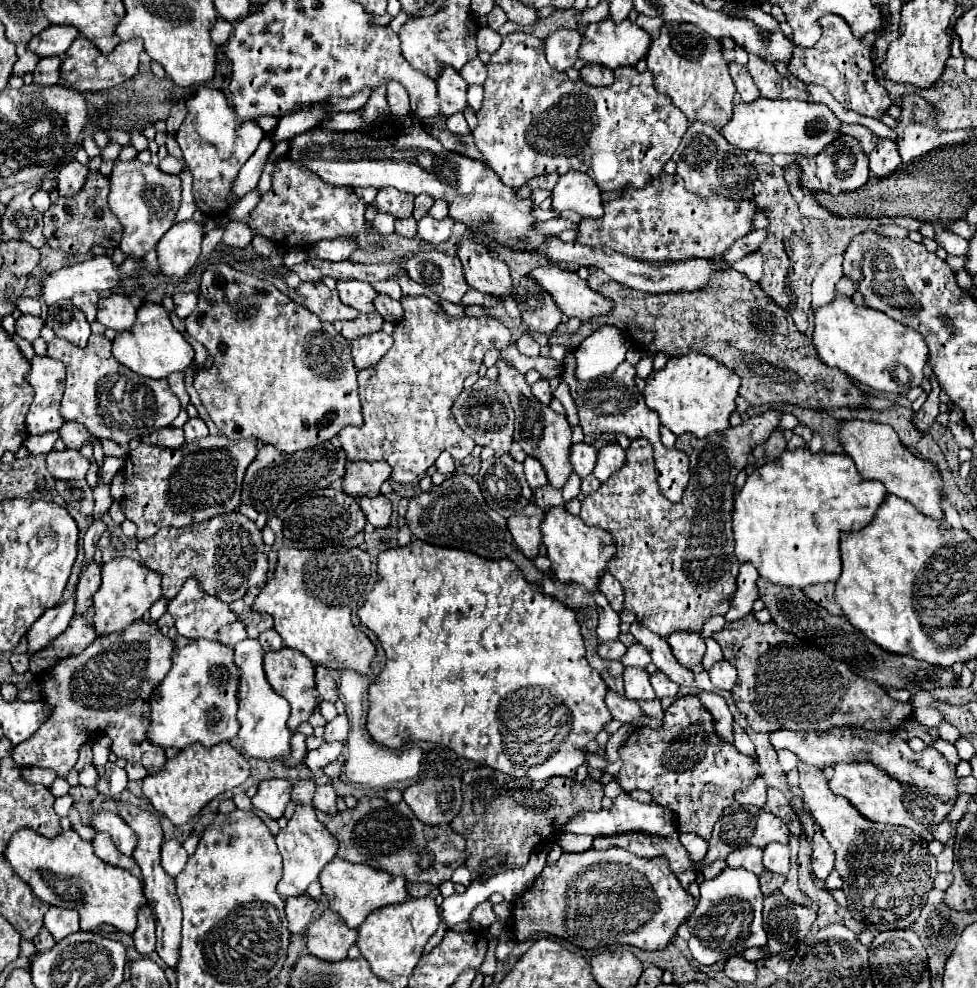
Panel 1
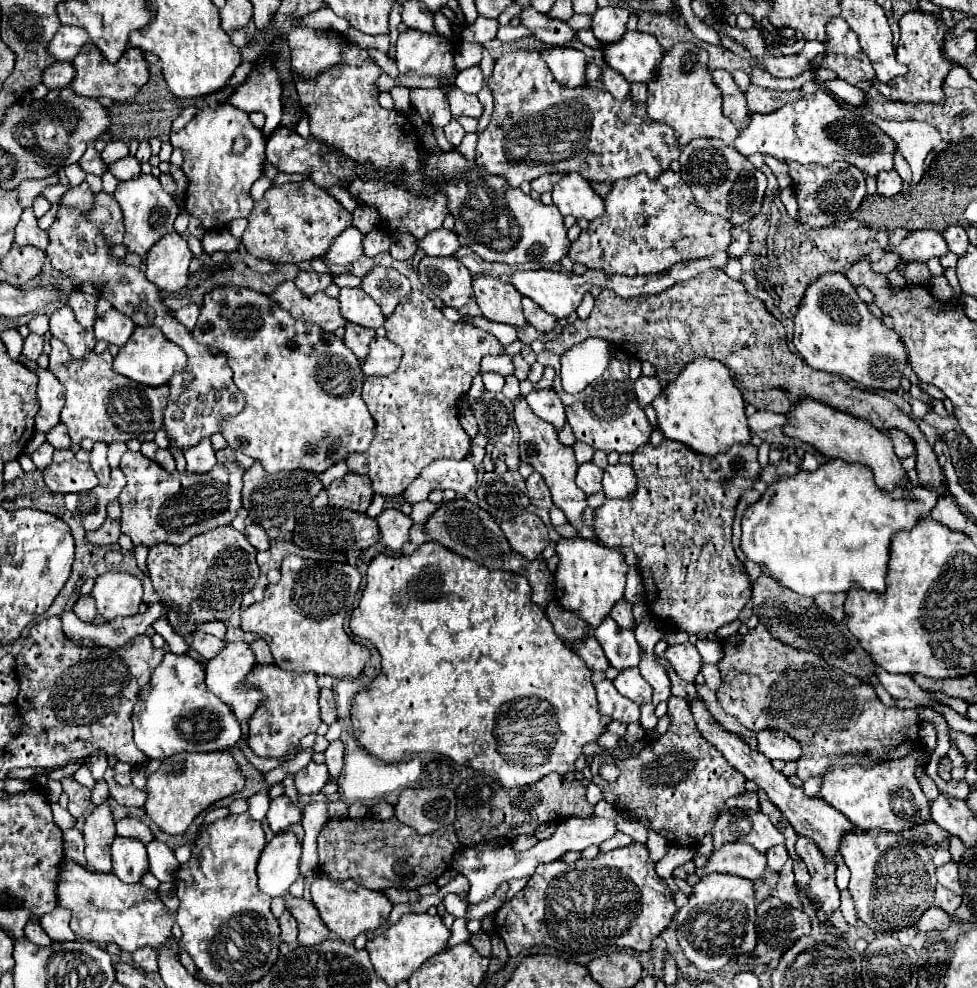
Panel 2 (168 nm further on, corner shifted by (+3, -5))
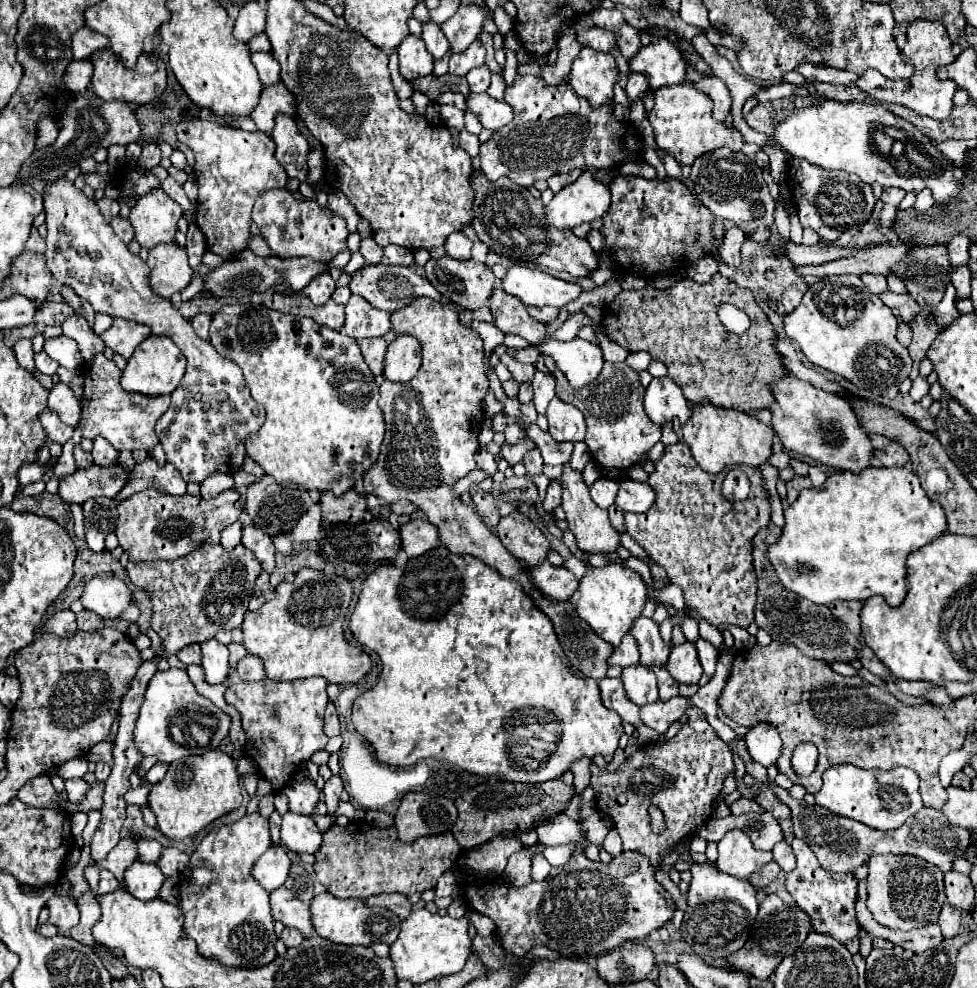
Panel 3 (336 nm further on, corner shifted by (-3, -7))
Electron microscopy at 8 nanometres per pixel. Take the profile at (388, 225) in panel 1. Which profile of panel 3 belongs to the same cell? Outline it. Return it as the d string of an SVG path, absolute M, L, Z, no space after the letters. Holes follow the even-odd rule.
M367 237L361 241L361 255L365 257L367 263L381 263L383 261L383 249L375 243L373 237Z

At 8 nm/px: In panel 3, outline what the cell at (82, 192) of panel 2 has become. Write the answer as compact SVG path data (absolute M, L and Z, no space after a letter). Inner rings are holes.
M103 197L97 205L99 205L101 215L105 217L105 221L107 221L107 223L109 223L113 217L117 217L117 215L119 215L119 203L117 203L117 201L113 201L113 199Z

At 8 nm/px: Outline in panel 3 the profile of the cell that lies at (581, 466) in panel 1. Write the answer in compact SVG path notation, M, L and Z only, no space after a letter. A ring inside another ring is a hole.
M597 479L591 487L591 499L601 509L609 509L615 503L617 491L619 491L619 485L613 479Z

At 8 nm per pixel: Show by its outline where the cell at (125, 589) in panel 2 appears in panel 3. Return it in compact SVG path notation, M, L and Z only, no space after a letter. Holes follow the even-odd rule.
M103 573L85 583L79 601L101 619L115 619L131 605L131 593L119 577Z

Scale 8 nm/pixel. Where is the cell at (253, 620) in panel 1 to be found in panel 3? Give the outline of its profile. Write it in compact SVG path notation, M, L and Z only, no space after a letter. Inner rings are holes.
M231 643L229 651L231 651L231 657L229 657L229 661L231 661L231 673L233 673L237 669L237 663L247 655L247 651L245 651L245 647L241 643Z

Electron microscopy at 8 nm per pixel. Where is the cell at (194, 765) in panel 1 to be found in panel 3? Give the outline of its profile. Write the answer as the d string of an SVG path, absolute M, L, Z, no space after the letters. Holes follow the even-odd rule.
M207 751L205 755L189 755L169 765L163 781L151 785L149 807L157 815L157 829L169 839L185 839L197 835L215 819L241 807L241 787L235 761L223 751Z

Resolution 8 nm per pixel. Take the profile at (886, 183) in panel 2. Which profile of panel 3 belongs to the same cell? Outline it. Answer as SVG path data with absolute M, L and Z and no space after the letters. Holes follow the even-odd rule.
M885 189L883 191L883 195L881 195L881 201L883 203L891 203L891 205L899 205L901 203L901 199L905 197L905 191L903 189Z

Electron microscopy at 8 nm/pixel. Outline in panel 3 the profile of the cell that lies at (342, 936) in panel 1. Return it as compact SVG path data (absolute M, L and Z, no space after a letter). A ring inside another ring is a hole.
M279 887L271 891L269 899L271 899L271 915L275 921L281 921L285 927L293 927L301 931L305 937L313 933L309 905L293 897L291 891L287 891L285 887Z

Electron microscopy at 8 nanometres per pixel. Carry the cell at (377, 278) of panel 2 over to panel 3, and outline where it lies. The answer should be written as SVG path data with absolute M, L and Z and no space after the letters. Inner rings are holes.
M377 263L377 265L365 265L363 269L355 271L351 275L351 283L349 289L353 295L363 297L365 301L369 301L373 307L393 313L397 309L401 309L403 305L409 305L411 301L415 301L417 297L431 297L433 301L443 301L443 297L437 293L437 289L427 281L425 275L417 275L413 269L409 267L395 267L395 265L385 265L385 263Z

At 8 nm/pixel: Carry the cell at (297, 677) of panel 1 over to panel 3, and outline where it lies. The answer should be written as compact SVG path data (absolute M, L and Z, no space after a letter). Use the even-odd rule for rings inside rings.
M311 677L285 683L271 679L257 683L231 681L227 687L225 701L233 705L243 719L247 735L245 755L255 761L261 777L271 783L273 791L283 789L299 767L305 765L313 753L321 751L321 743L327 745L329 738L324 733L324 714L329 703L326 686L323 677Z

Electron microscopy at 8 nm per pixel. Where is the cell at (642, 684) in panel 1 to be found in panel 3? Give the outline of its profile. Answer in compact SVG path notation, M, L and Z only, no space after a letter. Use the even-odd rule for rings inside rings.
M633 665L633 667L625 667L623 669L623 675L621 675L621 681L625 685L625 691L627 691L627 697L637 703L639 707L641 705L647 705L647 703L653 703L659 699L659 693L657 693L657 679L655 675L651 673L651 669L643 667L643 665Z

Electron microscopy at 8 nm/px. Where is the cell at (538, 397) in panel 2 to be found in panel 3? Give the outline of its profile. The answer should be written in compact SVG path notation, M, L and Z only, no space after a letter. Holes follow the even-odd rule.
M553 397L545 415L549 419L549 435L555 441L585 441L585 417L577 407Z

